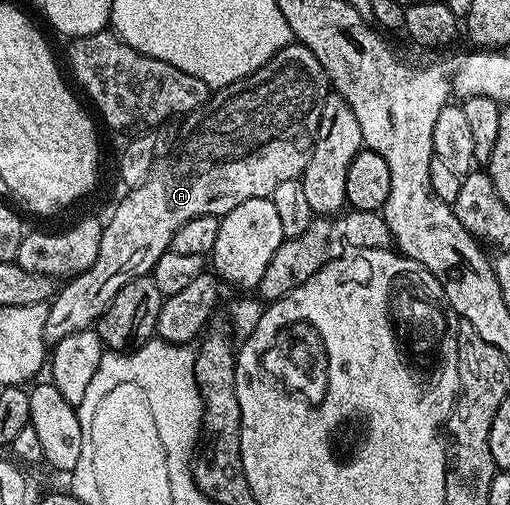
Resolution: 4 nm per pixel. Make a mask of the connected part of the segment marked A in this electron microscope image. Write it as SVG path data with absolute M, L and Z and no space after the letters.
M293 43L282 47L282 51L274 54L271 61L263 65L258 71L251 73L250 76L245 77L243 81L236 81L233 85L227 85L226 87L215 90L202 108L195 109L194 112L187 114L185 121L188 122L184 125L184 138L177 143L176 150L169 157L161 156L157 160L156 166L153 167L148 181L139 185L137 189L127 190L123 194L125 197L117 203L116 210L112 213L112 218L109 221L105 220L103 222L104 230L102 231L102 243L98 247L98 259L94 259L94 263L89 269L82 271L76 277L65 280L59 286L56 296L52 298L48 305L46 331L44 332L45 342L53 347L68 335L74 335L75 332L82 332L84 330L91 330L106 311L106 307L110 307L110 299L114 299L114 295L118 295L118 291L122 291L122 287L126 287L126 283L130 283L139 277L147 277L151 274L152 268L156 266L161 255L171 250L174 231L178 231L178 227L182 227L182 223L186 223L190 219L198 219L198 215L210 215L211 217L221 218L225 213L233 211L234 207L247 200L258 199L259 197L271 197L274 187L278 187L278 183L297 180L303 174L306 163L312 154L312 145L316 142L316 132L318 131L318 119L322 119L322 107L326 103L329 92L330 82L328 76L322 67L322 63L318 63L318 59L314 59L314 51L310 51L306 46L299 43Z

